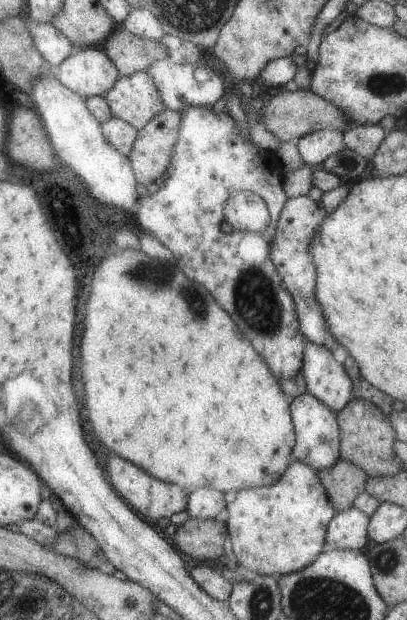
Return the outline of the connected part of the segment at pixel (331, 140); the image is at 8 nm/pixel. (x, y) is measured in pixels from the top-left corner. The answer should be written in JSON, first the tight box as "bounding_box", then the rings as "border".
{"bounding_box":[296,129,345,168],"border":[[[329,129],[312,132],[296,144],[305,165],[312,168],[319,168],[324,160],[345,148],[343,133]]]}

